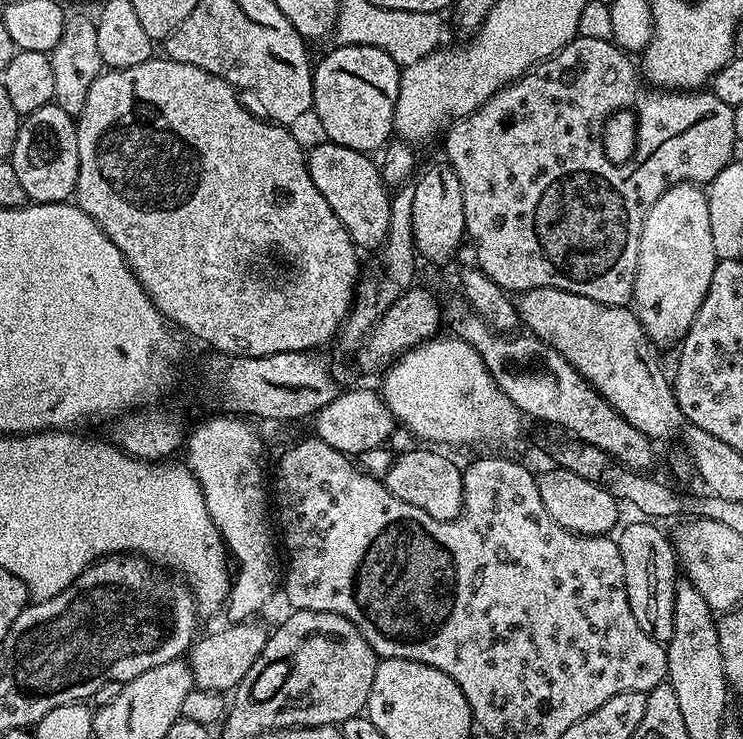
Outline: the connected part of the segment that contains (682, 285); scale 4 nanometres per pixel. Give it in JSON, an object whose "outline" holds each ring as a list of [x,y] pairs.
{"outline":[[[695,182],[676,184],[668,188],[650,206],[642,222],[642,234],[638,242],[638,258],[636,259],[636,277],[632,287],[631,303],[640,320],[644,333],[653,345],[679,345],[684,335],[694,322],[694,314],[698,314],[698,306],[702,306],[702,298],[706,298],[706,290],[710,290],[710,278],[714,278],[714,270],[718,257],[714,250],[714,234],[710,234],[710,206],[707,191]]]}

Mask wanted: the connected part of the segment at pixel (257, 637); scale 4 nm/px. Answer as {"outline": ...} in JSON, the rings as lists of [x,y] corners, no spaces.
{"outline":[[[228,622],[225,623],[225,628],[220,628],[209,636],[201,635],[193,643],[186,659],[195,687],[207,692],[228,694],[242,682],[242,678],[246,678],[246,670],[254,666],[258,654],[262,654],[270,635],[267,627],[264,629],[262,625],[256,623]]]}

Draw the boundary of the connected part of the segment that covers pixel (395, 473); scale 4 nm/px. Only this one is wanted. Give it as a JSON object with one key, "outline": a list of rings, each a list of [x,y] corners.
{"outline":[[[420,446],[424,448],[412,448],[409,452],[404,452],[393,459],[392,465],[388,473],[382,477],[384,485],[390,490],[390,494],[394,494],[394,498],[402,498],[402,502],[410,502],[410,506],[418,506],[418,510],[426,510],[426,514],[430,514],[430,518],[438,518],[439,520],[452,520],[455,516],[460,515],[462,509],[464,509],[464,473],[461,465],[456,465],[454,461],[448,456],[443,456],[443,451],[433,450],[428,446]]]}

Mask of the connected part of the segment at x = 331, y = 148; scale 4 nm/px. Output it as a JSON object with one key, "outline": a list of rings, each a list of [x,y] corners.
{"outline":[[[331,142],[323,143],[316,144],[313,148],[309,147],[306,152],[310,178],[314,178],[314,186],[318,186],[318,191],[322,193],[322,198],[326,198],[330,210],[334,210],[334,214],[338,214],[338,222],[342,222],[342,226],[346,226],[346,234],[350,234],[350,238],[357,249],[372,248],[372,250],[379,250],[390,230],[392,196],[384,183],[384,179],[380,177],[377,161],[372,161],[373,157],[369,153],[350,150],[350,146],[338,146]]]}

